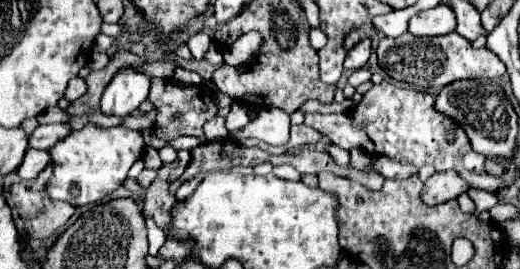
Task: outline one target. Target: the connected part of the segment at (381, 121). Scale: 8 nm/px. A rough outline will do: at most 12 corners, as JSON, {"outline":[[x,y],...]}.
{"outline":[[387,81],[353,113],[305,115],[343,149],[457,171],[495,191],[433,95]]}

